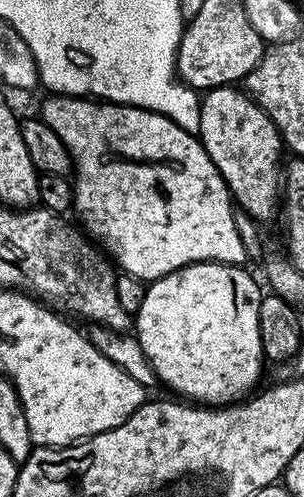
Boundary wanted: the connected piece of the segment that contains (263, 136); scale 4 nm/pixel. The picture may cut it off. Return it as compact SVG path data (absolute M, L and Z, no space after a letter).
M238 86L212 87L202 96L199 104L199 130L197 138L203 148L209 153L213 165L227 182L227 189L231 198L237 204L238 210L249 213L256 221L276 218L277 204L281 199L281 163L279 158L285 155L285 144L282 135L266 113L259 108L259 104L244 93Z

